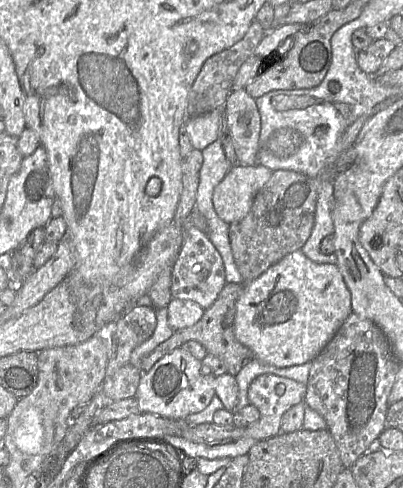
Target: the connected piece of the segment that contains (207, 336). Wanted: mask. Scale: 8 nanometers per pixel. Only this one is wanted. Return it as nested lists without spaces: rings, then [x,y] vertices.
[[[227,282],[216,301],[211,307],[204,310],[202,318],[195,325],[175,331],[169,339],[158,345],[150,354],[143,358],[140,367],[142,373],[148,372],[157,361],[176,348],[180,348],[186,342],[194,340],[202,344],[207,353],[218,357],[226,366],[227,373],[236,377],[246,363],[255,359],[252,352],[236,339],[234,332],[236,302],[243,292],[243,287],[243,284]]]

